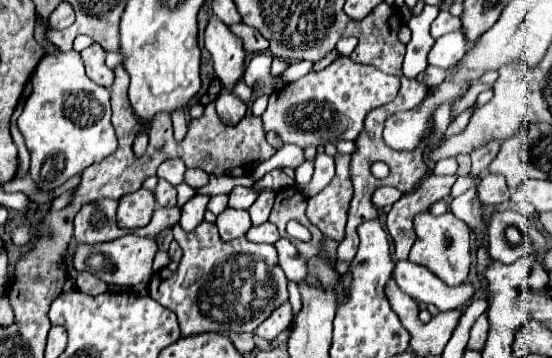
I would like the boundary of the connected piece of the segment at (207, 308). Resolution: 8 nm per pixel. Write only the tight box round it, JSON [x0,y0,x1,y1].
[148,222,288,336]

